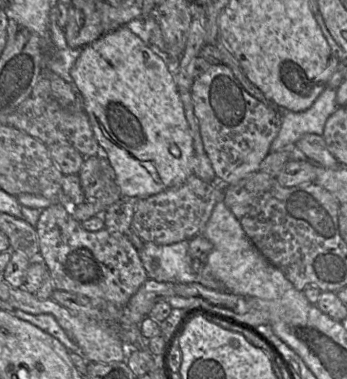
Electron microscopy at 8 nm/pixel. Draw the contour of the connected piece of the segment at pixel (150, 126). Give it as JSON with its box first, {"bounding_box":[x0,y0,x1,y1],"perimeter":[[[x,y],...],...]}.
{"bounding_box":[70,26,195,197],"perimeter":[[[127,26],[120,27],[114,31],[102,35],[91,44],[84,46],[79,57],[70,70],[70,75],[75,83],[76,92],[82,99],[83,110],[89,117],[93,133],[104,149],[103,156],[106,157],[116,173],[116,184],[123,197],[148,197],[164,191],[165,189],[182,184],[190,175],[194,174],[195,150],[193,137],[187,121],[184,106],[181,101],[177,83],[172,75],[172,62],[167,63],[150,48],[150,45],[139,36],[138,30]]]}

